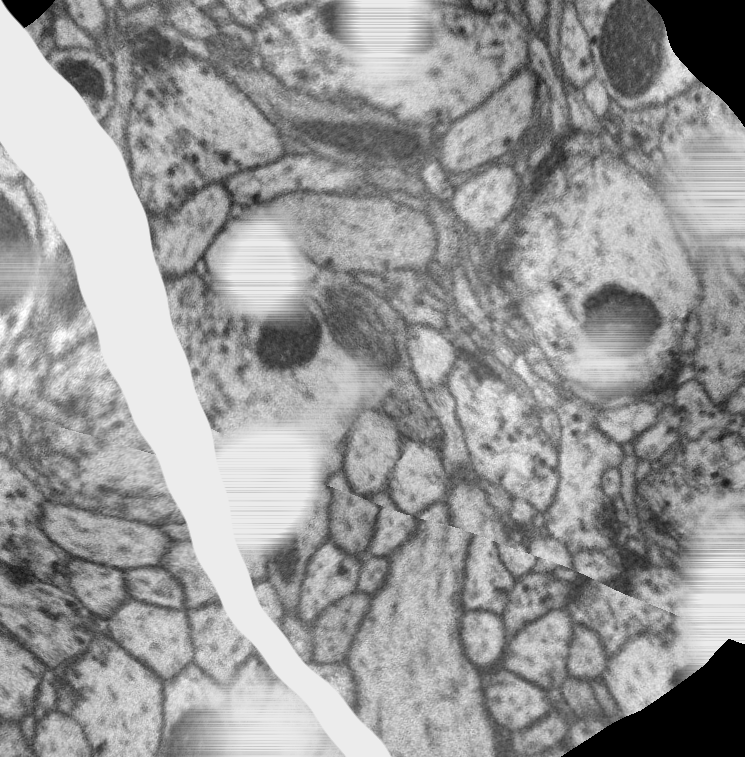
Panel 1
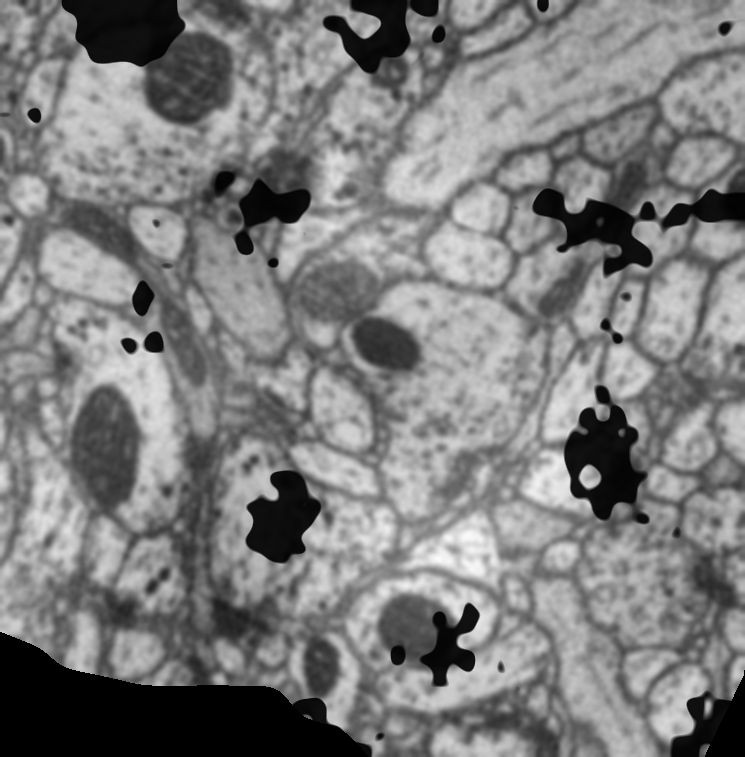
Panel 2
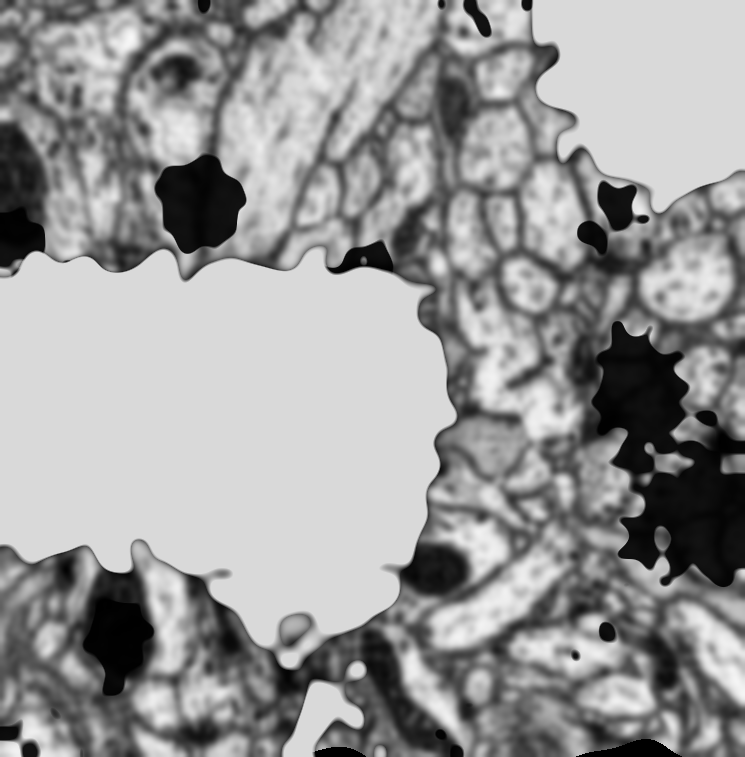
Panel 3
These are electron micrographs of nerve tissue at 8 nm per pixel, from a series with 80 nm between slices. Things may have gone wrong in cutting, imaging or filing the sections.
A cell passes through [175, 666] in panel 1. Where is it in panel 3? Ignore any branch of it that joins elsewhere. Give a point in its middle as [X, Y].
[554, 224]

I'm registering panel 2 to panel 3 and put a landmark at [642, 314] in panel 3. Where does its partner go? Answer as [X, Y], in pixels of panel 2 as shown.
[700, 436]

